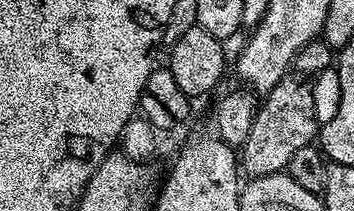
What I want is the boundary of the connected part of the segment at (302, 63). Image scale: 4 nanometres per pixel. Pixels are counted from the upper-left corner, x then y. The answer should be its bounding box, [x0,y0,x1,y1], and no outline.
[239,42,334,177]

